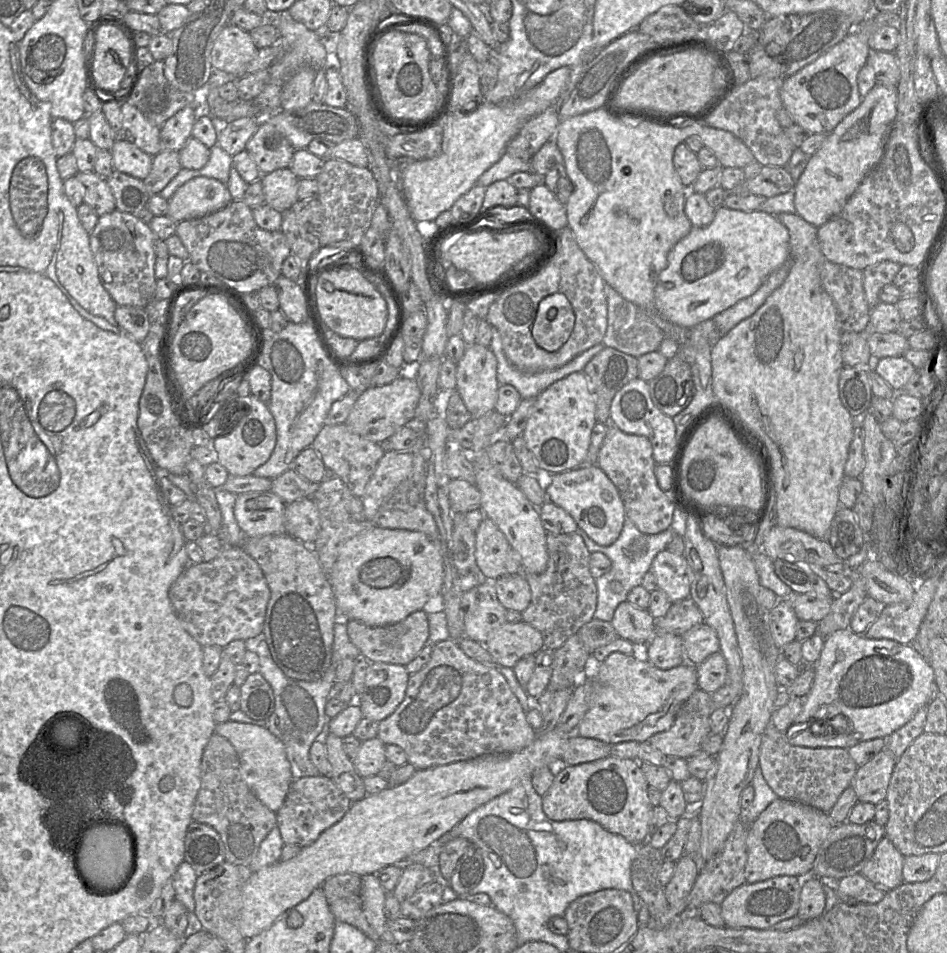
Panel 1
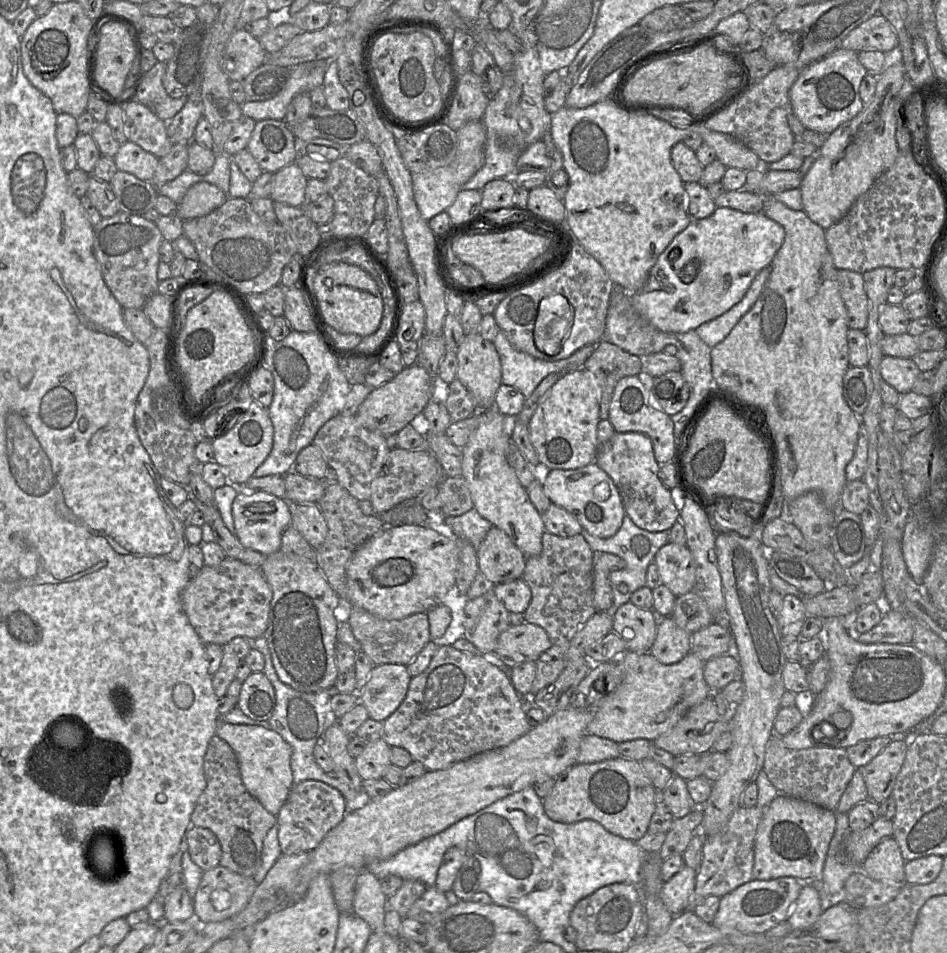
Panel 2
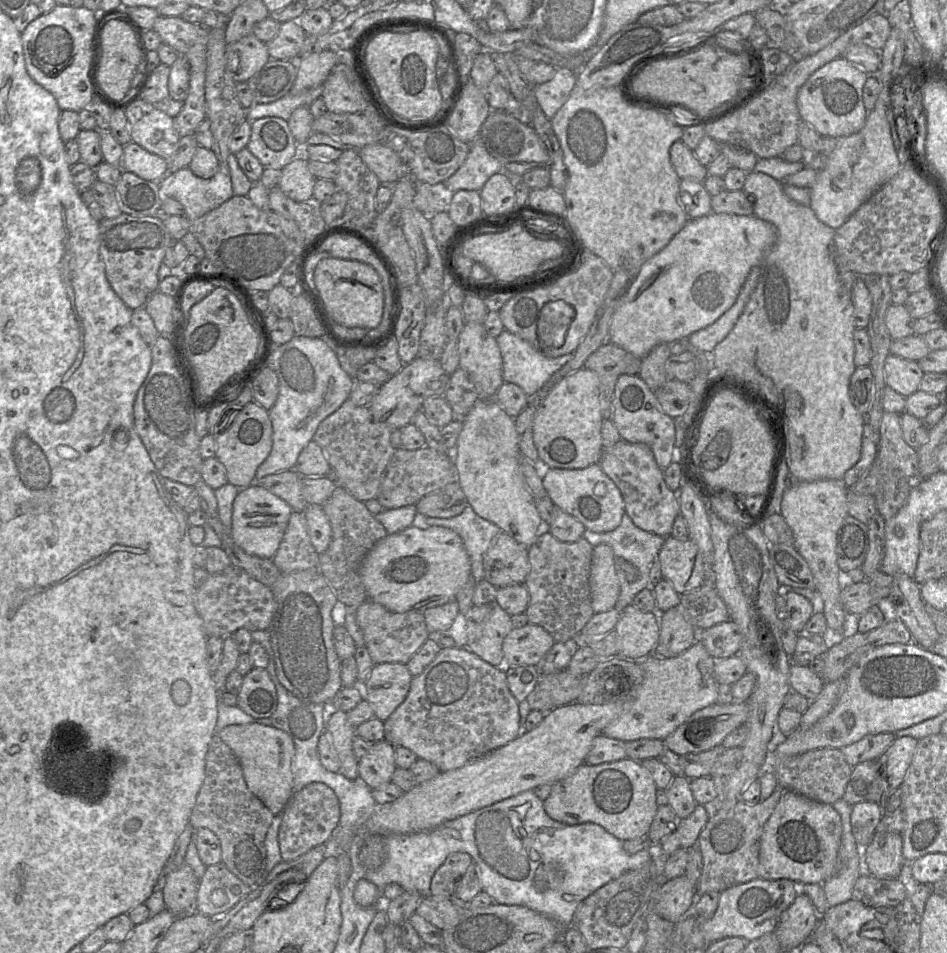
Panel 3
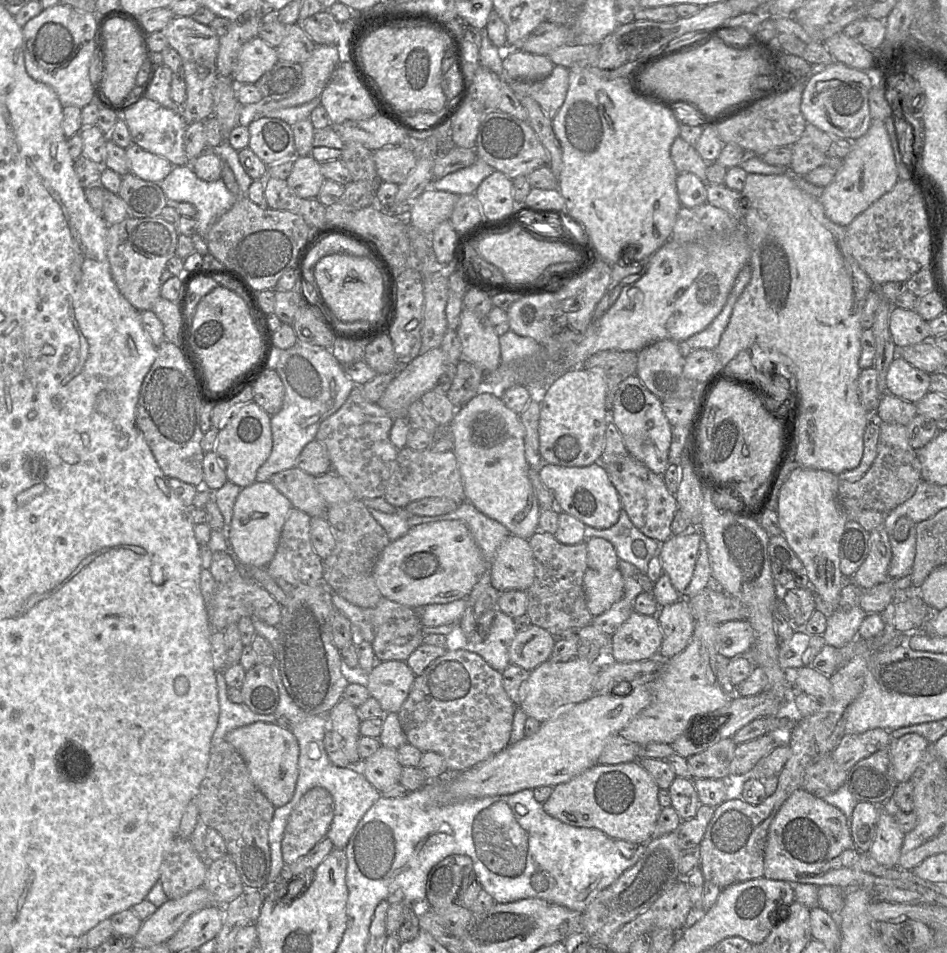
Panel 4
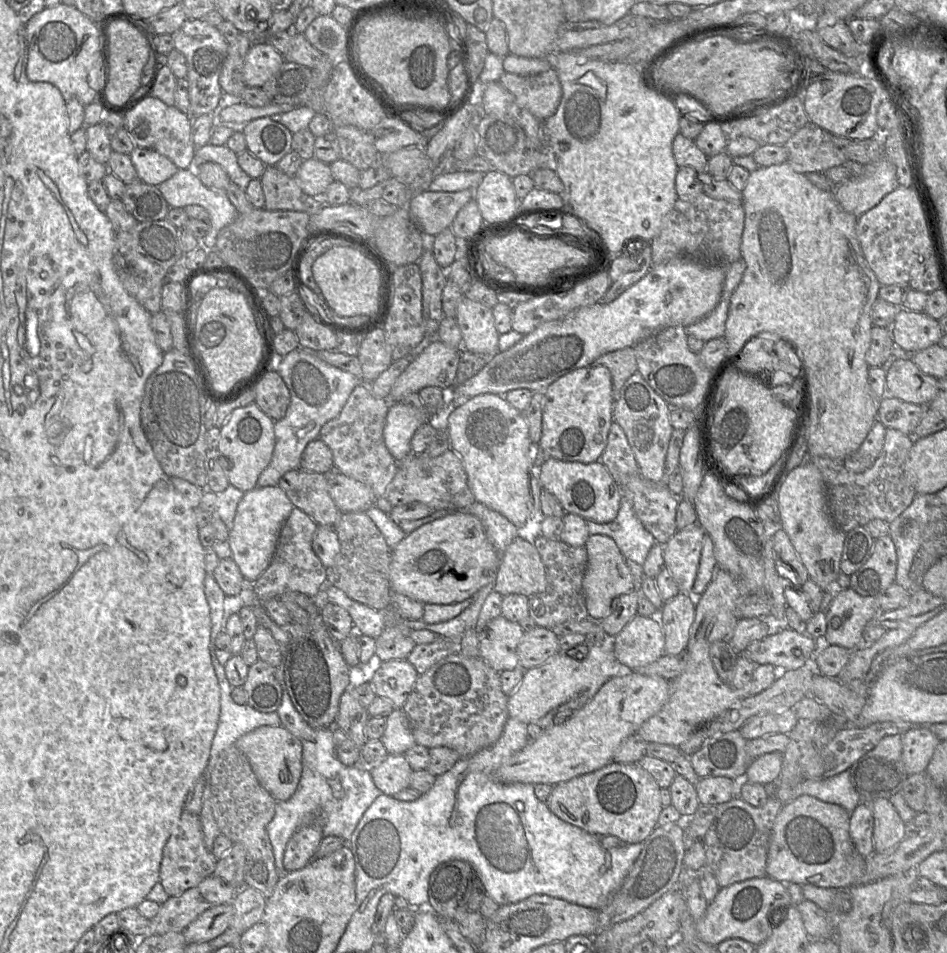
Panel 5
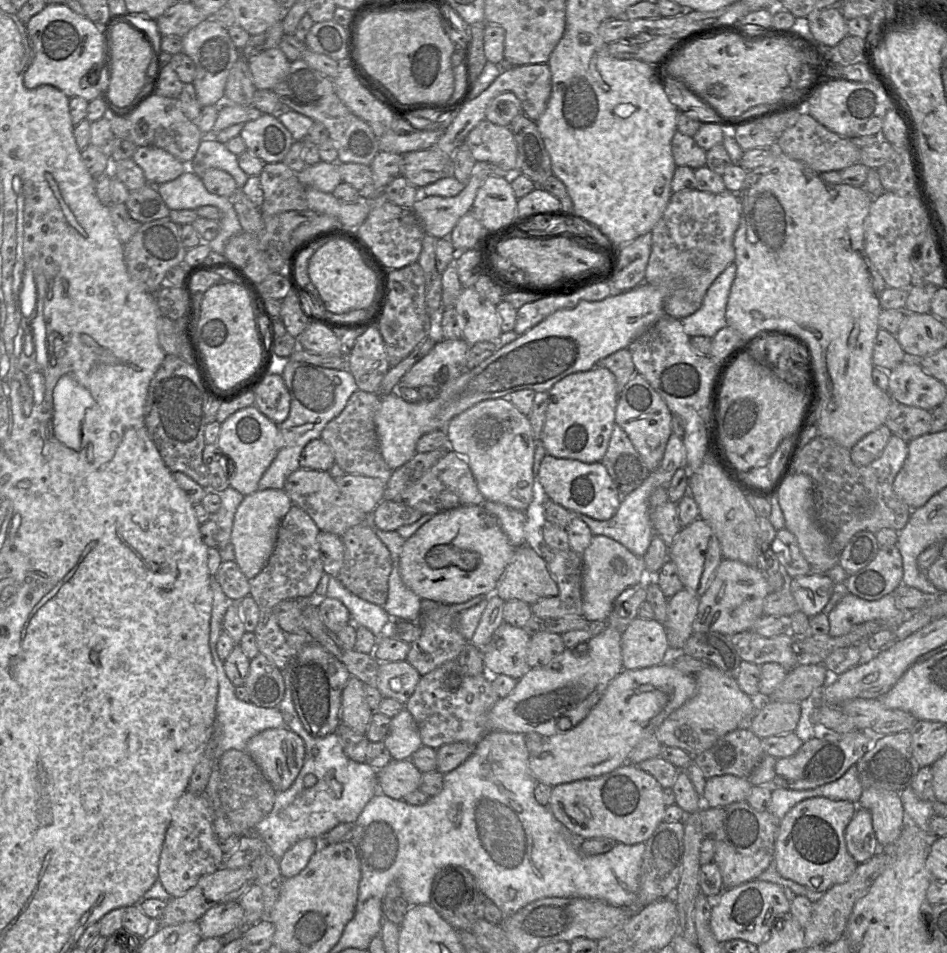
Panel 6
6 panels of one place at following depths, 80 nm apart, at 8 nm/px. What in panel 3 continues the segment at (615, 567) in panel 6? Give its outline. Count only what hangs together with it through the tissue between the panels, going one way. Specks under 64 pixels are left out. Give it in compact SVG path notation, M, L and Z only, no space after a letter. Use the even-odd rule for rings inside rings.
M599 544L593 547L589 587L594 613L613 609L620 595L614 560L615 555L609 545Z

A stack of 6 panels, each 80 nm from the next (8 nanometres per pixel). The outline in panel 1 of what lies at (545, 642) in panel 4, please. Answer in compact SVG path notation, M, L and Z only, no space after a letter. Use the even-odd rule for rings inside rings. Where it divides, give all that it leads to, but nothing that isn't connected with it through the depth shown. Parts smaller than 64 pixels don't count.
M523 621L505 622L491 632L483 645L496 664L512 668L523 657L542 650L544 640L536 628Z

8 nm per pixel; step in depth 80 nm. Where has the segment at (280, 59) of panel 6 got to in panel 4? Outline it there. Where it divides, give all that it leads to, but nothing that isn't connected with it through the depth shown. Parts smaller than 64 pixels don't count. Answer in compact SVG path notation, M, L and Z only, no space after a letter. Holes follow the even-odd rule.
M254 37L240 49L231 77L236 84L254 84L278 60L276 48L259 37Z

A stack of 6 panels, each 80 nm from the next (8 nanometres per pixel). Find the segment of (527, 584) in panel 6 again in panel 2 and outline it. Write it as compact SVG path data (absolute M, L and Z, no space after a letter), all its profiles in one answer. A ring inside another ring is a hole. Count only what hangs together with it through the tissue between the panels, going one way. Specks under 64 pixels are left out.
M492 526L477 550L479 571L492 583L522 578L526 557L511 538Z

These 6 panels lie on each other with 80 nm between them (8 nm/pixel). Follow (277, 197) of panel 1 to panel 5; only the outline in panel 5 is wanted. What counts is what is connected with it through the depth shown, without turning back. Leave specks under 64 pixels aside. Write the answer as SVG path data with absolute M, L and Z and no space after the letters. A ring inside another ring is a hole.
M315 157L304 160L294 176L300 188L314 198L322 198L334 181L329 164Z

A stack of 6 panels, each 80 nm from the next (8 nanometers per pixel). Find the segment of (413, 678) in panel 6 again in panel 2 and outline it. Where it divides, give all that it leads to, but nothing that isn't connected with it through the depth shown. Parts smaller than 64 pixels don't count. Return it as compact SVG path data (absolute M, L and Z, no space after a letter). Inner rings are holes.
M374 665L365 686L358 693L358 703L366 707L370 719L383 722L404 700L410 679L407 665Z

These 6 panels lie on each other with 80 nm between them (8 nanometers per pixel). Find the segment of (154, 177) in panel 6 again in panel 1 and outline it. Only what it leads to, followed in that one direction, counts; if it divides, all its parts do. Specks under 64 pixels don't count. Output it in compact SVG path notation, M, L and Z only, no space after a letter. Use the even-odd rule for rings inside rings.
M127 140L115 141L111 149L111 155L113 170L141 180L145 179L150 173L154 157Z

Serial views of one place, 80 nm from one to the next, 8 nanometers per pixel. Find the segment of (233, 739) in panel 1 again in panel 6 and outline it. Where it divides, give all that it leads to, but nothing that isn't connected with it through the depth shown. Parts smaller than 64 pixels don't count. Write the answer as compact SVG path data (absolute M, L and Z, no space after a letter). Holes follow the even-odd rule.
M288 728L260 732L248 740L245 751L276 792L289 789L304 764L304 741Z

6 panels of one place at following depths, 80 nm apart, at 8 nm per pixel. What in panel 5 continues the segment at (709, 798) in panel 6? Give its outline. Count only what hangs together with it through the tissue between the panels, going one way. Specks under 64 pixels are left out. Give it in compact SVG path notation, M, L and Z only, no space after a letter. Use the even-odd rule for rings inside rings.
M728 777L700 778L696 792L701 805L718 806L738 795L739 783Z

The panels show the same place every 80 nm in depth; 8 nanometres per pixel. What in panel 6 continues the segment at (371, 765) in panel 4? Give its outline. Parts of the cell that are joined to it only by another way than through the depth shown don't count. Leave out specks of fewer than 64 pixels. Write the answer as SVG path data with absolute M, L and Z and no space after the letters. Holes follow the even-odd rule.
M393 760L377 770L378 791L393 799L402 800L420 787L422 773L411 760Z

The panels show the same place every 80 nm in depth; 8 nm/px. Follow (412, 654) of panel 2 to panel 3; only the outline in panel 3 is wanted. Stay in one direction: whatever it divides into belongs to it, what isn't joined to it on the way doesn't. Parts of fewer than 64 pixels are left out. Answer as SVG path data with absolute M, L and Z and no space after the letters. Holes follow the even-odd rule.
M372 600L365 601L354 611L358 626L364 635L365 647L374 665L379 663L407 664L429 637L425 617L421 611L410 610L397 613Z

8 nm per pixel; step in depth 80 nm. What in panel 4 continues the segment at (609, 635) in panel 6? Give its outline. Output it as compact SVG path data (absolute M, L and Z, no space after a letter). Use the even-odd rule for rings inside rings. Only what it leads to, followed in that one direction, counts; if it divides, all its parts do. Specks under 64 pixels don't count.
M576 658L567 662L553 662L547 660L534 670L519 689L520 703L517 706L521 708L528 717L535 718L543 723L553 717L555 711L564 705L577 704L593 696L593 681L601 664L592 664L587 659Z

